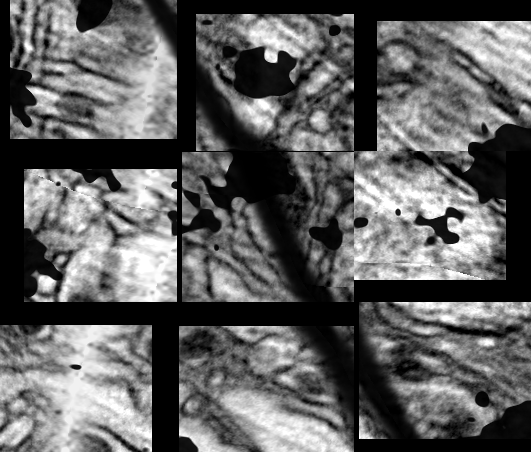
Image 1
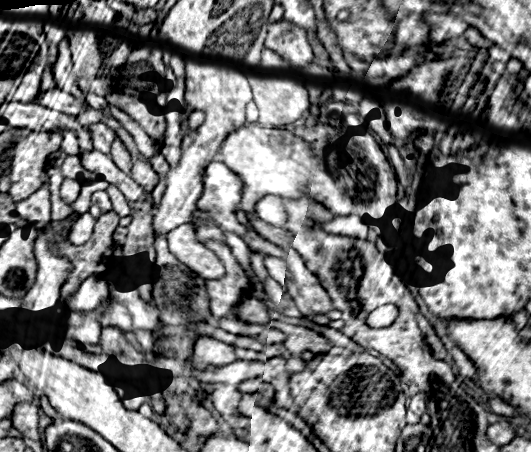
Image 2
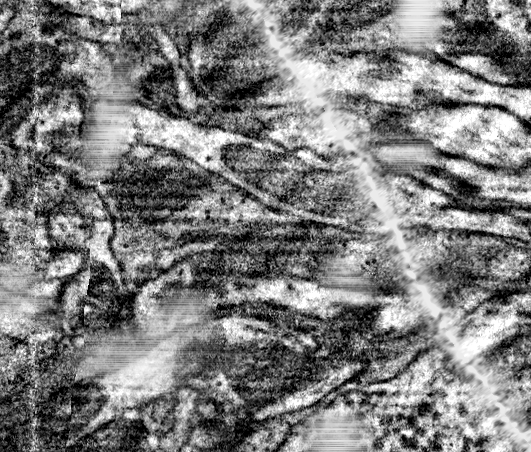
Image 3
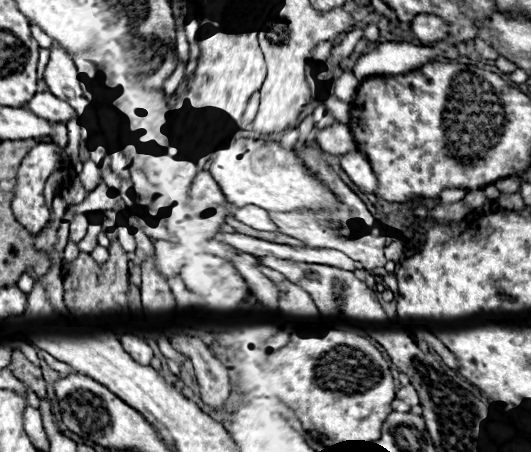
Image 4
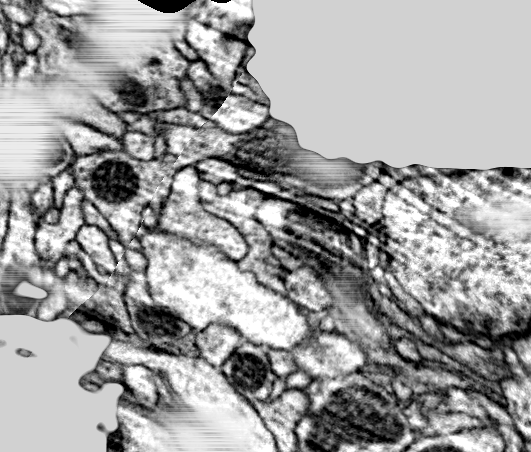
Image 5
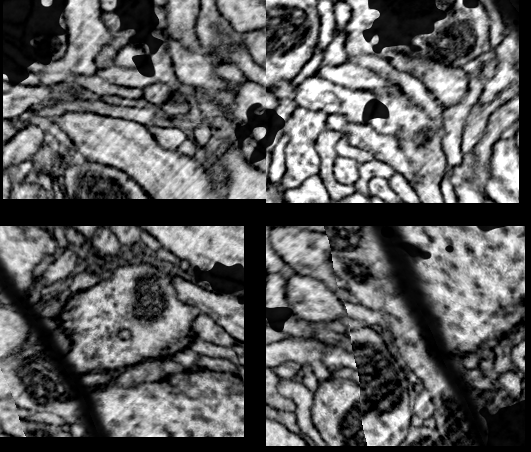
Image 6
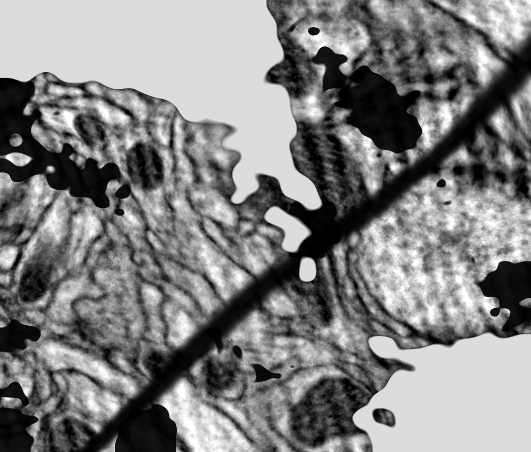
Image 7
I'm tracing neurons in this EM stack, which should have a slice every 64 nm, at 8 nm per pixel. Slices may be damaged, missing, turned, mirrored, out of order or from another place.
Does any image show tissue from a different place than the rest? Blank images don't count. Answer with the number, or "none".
3

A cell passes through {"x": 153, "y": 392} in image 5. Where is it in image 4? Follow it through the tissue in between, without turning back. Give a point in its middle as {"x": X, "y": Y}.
{"x": 139, "y": 350}

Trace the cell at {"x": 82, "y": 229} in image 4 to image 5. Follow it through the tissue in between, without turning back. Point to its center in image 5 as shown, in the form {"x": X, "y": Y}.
{"x": 42, "y": 198}

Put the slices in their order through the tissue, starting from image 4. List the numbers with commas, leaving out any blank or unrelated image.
4, 2, 6, 1, 7, 5

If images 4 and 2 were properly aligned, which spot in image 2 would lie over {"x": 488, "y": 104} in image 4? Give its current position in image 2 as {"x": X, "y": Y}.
{"x": 478, "y": 98}

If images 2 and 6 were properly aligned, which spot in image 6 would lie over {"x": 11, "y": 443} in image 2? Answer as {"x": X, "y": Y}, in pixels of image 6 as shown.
{"x": 36, "y": 192}

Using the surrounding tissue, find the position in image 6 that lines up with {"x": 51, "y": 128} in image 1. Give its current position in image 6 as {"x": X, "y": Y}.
{"x": 332, "y": 127}

